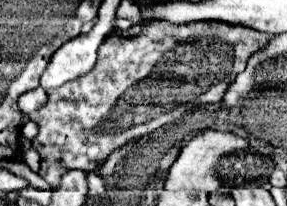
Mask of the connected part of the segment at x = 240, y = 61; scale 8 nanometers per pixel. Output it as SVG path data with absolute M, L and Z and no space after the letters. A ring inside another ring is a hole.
M155 20L155 22L141 22L141 24L135 24L135 26L131 26L129 30L113 30L113 32L103 40L103 44L99 46L99 56L97 56L95 68L93 68L87 76L83 76L83 78L71 80L71 82L67 82L67 84L63 84L63 86L59 86L59 88L49 90L49 92L47 92L47 96L49 96L47 104L45 104L43 108L39 108L39 110L35 110L35 112L29 114L29 120L33 120L33 122L39 124L39 134L37 134L37 138L33 140L33 148L35 148L35 150L41 154L41 158L43 158L39 174L49 182L51 188L57 188L57 186L59 186L59 178L61 178L61 174L63 174L65 170L77 168L77 170L83 170L83 172L97 172L99 166L103 166L105 160L111 156L111 152L123 148L125 144L135 142L135 140L139 140L139 138L151 134L153 130L157 130L157 128L161 128L161 126L165 126L165 124L171 124L173 120L179 120L187 110L195 108L197 104L203 104L203 102L221 102L223 96L225 96L225 92L227 92L227 88L229 88L229 84L233 84L233 82L235 82L235 76L245 70L247 60L249 60L255 52L263 50L267 44L269 44L269 36L265 36L263 32L257 32L257 30L247 28L247 26L225 24L225 22L163 24L163 22Z

